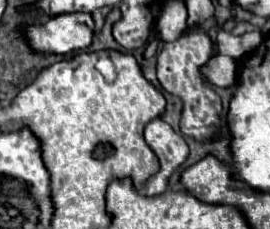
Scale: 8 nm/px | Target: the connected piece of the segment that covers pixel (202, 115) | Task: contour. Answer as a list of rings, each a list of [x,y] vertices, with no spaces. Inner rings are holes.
[[[189,30],[181,38],[167,42],[157,60],[157,78],[161,86],[183,100],[181,132],[199,142],[217,140],[221,128],[221,112],[223,112],[221,98],[213,90],[209,80],[201,74],[201,68],[209,62],[213,54],[215,54],[215,42],[211,40],[211,36],[203,30],[195,30],[195,32]]]

